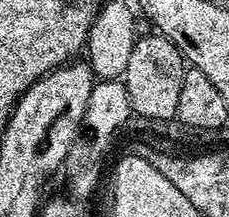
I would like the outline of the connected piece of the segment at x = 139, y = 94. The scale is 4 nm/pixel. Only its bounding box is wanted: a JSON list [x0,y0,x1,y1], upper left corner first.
[122,32,185,120]

